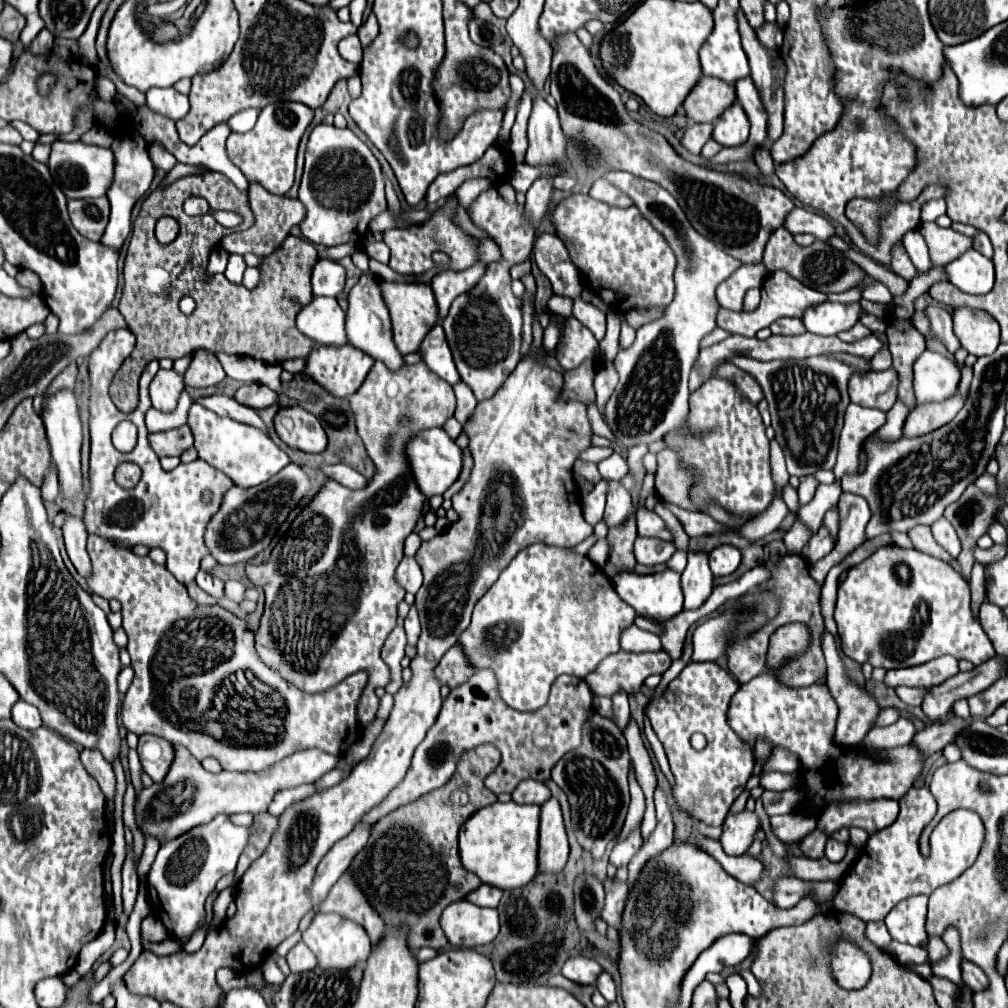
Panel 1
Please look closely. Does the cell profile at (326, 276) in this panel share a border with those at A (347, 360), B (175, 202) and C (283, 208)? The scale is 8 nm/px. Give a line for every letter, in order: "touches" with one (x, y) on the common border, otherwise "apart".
A: apart
B: touches (310, 278)
C: apart

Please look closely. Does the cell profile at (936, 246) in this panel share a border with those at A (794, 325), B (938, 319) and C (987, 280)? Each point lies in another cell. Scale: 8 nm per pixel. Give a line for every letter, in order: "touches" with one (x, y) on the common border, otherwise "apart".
A: apart
B: apart
C: touches (959, 255)

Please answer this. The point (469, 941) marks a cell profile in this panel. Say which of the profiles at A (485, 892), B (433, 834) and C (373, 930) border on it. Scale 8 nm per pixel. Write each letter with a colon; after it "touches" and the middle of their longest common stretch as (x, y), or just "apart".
A: touches (480, 905)
B: touches (441, 915)
C: apart

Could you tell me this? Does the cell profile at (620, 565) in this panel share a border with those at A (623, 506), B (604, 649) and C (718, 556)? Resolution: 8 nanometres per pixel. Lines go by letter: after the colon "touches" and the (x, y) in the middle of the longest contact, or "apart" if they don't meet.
A: touches (622, 524)
B: touches (604, 574)
C: apart

